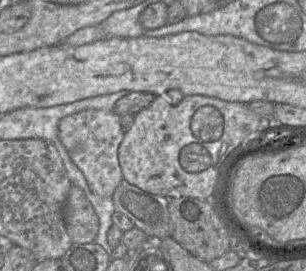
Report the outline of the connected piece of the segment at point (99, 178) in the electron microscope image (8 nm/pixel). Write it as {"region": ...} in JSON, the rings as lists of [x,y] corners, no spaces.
{"region":[[[88,109],[65,116],[58,124],[59,138],[70,158],[84,174],[90,188],[103,197],[112,197],[124,179],[118,160],[118,149],[125,134],[120,118],[114,111]]]}

